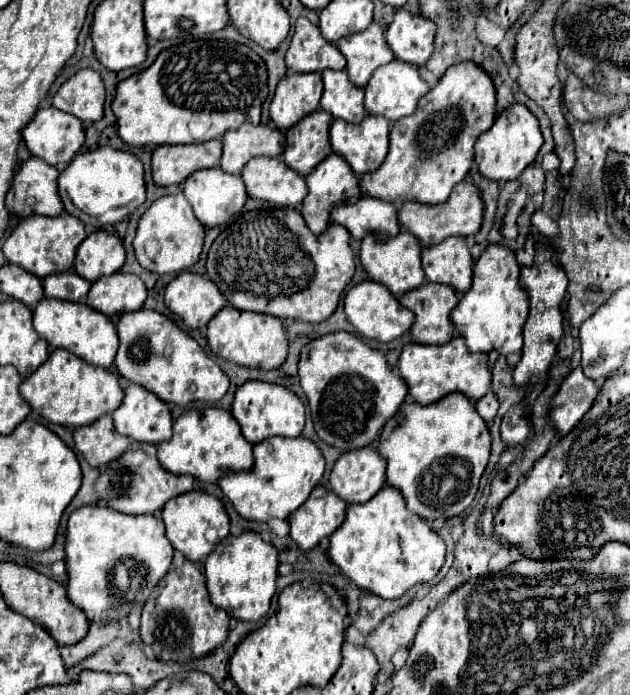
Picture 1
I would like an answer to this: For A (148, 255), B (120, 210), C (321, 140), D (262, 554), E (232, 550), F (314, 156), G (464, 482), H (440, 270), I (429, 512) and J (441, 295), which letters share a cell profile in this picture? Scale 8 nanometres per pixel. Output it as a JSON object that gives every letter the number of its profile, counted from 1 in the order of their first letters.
{"A":1,"B":2,"C":3,"D":4,"E":4,"F":3,"G":5,"H":6,"I":5,"J":7}

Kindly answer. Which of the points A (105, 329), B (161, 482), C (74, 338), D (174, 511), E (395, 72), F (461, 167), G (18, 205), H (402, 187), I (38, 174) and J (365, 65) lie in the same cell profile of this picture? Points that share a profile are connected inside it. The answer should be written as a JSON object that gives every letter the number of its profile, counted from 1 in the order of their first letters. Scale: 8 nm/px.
{"A":1,"B":2,"C":1,"D":3,"E":4,"F":5,"G":6,"H":5,"I":6,"J":7}

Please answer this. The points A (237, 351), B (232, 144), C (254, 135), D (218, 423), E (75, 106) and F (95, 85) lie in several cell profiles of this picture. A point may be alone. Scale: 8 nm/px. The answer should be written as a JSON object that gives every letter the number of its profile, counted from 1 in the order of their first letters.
{"A":1,"B":2,"C":2,"D":3,"E":4,"F":4}

